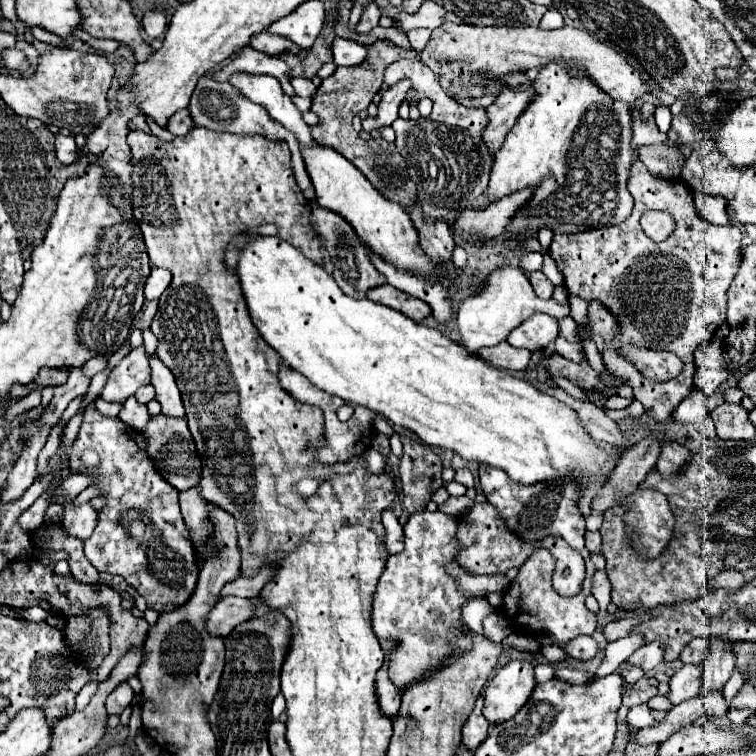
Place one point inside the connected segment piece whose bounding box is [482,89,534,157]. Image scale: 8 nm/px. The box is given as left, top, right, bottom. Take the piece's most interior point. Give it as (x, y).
(502, 114)

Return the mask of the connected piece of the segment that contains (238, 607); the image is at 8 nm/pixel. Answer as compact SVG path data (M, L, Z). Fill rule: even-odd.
M226 597L214 605L210 617L206 617L206 629L214 637L226 637L238 623L248 621L254 611L254 599Z

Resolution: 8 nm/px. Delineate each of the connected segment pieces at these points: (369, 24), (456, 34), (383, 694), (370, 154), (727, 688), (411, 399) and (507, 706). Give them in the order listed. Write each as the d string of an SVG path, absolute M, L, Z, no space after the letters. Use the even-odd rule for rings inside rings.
M376 3L368 5L368 9L362 13L362 19L360 19L360 25L356 27L356 31L372 31L376 25L378 25L378 19L380 19L380 9Z
M444 23L432 31L426 49L420 53L420 61L434 71L446 93L458 93L462 97L484 95L482 85L470 83L470 75L478 69L486 69L496 77L504 73L516 73L518 69L538 69L550 61L560 59L568 67L578 67L584 71L616 101L634 103L650 91L640 71L636 71L620 52L574 27L542 31L540 27L478 27Z
M388 661L384 663L384 667L378 671L376 677L376 685L378 685L378 703L380 709L388 715L388 717L396 717L398 707L400 707L400 693L398 689L392 685L392 681L388 679Z
M388 39L376 41L370 47L370 53L364 63L354 65L354 67L338 67L334 71L334 75L324 79L322 85L318 87L322 91L318 91L312 97L312 107L310 107L310 111L320 117L318 125L310 127L314 141L320 145L328 145L328 147L336 149L338 153L342 153L350 163L354 163L358 167L358 171L374 185L374 189L378 189L378 193L382 193L386 199L402 205L406 213L410 213L412 205L418 199L414 181L406 173L406 161L402 161L402 155L398 153L398 149L396 149L396 159L394 159L394 143L388 143L384 139L370 139L370 141L360 139L360 135L352 127L352 119L360 111L366 111L366 107L370 105L370 101L374 97L374 91L370 91L370 89L382 87L382 77L384 77L386 67L398 59L416 57L416 55L418 53L414 49L408 49L408 51L400 49Z
M733 672L723 689L723 695L728 706L737 695L743 683L743 675L740 672Z
M252 237L248 243L242 243L236 271L250 317L264 341L288 367L308 377L318 389L384 415L394 425L414 431L430 447L452 449L466 461L500 467L514 481L522 481L522 485L556 477L574 477L582 485L584 495L594 495L596 481L600 481L600 487L608 481L608 475L600 477L600 471L610 459L620 457L618 449L596 443L582 429L570 407L538 391L528 381L492 367L478 355L466 353L462 345L454 343L438 329L414 323L400 311L370 299L350 299L342 293L330 273L302 257L302 253L286 241L278 237Z
M510 661L484 687L484 717L502 723L530 699L534 689L534 665L530 661Z

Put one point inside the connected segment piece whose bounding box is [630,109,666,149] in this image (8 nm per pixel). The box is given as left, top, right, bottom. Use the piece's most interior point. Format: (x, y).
(645, 131)

